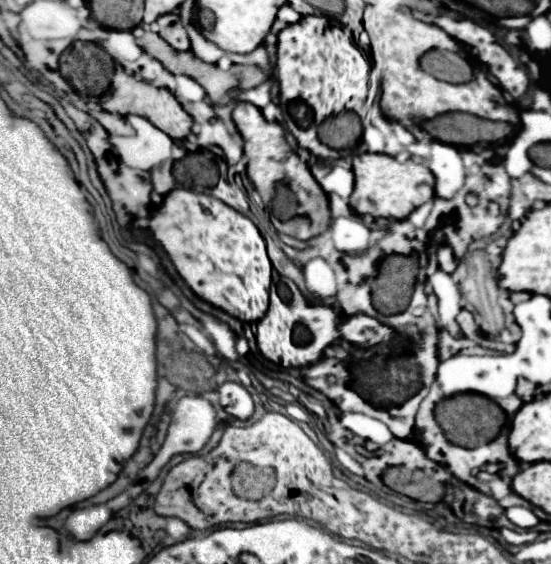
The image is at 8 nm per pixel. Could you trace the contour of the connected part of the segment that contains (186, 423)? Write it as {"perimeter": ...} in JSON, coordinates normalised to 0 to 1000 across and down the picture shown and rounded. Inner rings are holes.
{"perimeter":[[[336,700],[325,707],[303,778],[296,793],[307,793],[307,814],[321,803],[358,803],[379,782],[390,764],[394,739],[387,718],[361,700]]]}

